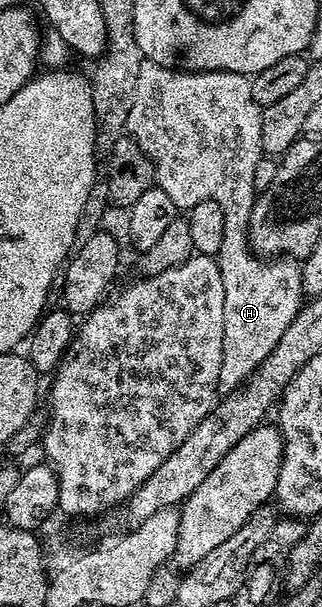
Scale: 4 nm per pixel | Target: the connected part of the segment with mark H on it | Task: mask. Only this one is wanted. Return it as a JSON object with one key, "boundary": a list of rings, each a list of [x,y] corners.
{"boundary":[[[143,60],[126,125],[126,133],[152,159],[157,188],[162,189],[180,211],[188,211],[201,201],[215,201],[224,207],[224,243],[220,243],[216,260],[220,279],[224,279],[224,351],[218,383],[226,391],[244,385],[258,370],[260,363],[272,355],[272,349],[280,343],[280,337],[288,331],[292,319],[296,319],[304,304],[299,262],[288,257],[263,259],[252,255],[250,248],[250,212],[256,196],[256,163],[260,163],[264,156],[260,143],[262,111],[263,106],[252,99],[247,74],[227,69],[169,69],[155,61]]]}

